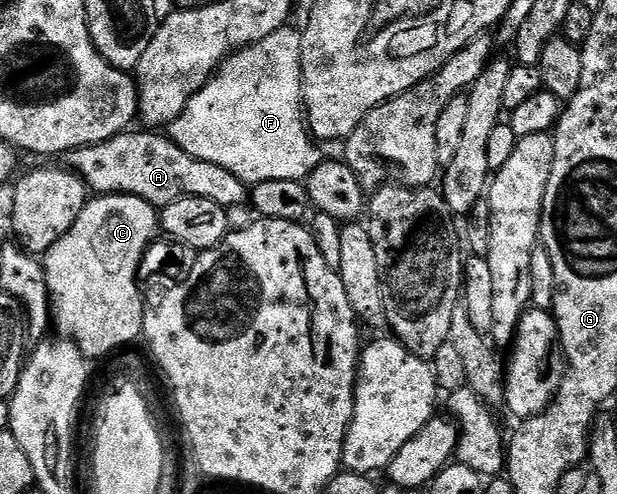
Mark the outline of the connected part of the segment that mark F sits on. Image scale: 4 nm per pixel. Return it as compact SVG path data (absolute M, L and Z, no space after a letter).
M299 29L276 30L266 40L235 51L225 58L211 80L186 104L182 116L170 127L172 141L209 164L218 164L238 176L249 187L266 180L304 182L322 161L321 147L314 141L304 113L304 81L302 80L302 33Z

